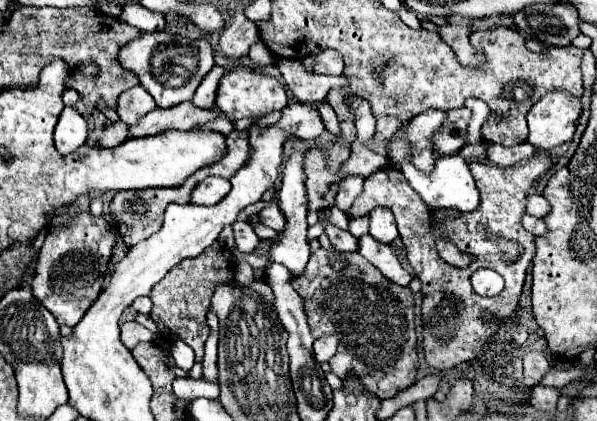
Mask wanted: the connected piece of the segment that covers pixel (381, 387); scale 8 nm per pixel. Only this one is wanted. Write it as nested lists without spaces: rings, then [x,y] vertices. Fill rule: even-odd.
[[[318,249],[314,253],[314,265],[306,265],[304,273],[292,277],[292,287],[304,301],[306,317],[312,321],[312,335],[336,335],[338,349],[336,355],[328,361],[332,373],[340,379],[348,371],[356,371],[364,387],[370,393],[376,393],[380,399],[394,397],[398,391],[410,387],[418,377],[418,353],[416,353],[416,325],[414,325],[414,295],[410,287],[402,287],[386,279],[372,263],[368,263],[360,253],[340,253],[336,249]],[[332,261],[344,261],[344,269],[336,271]]]

